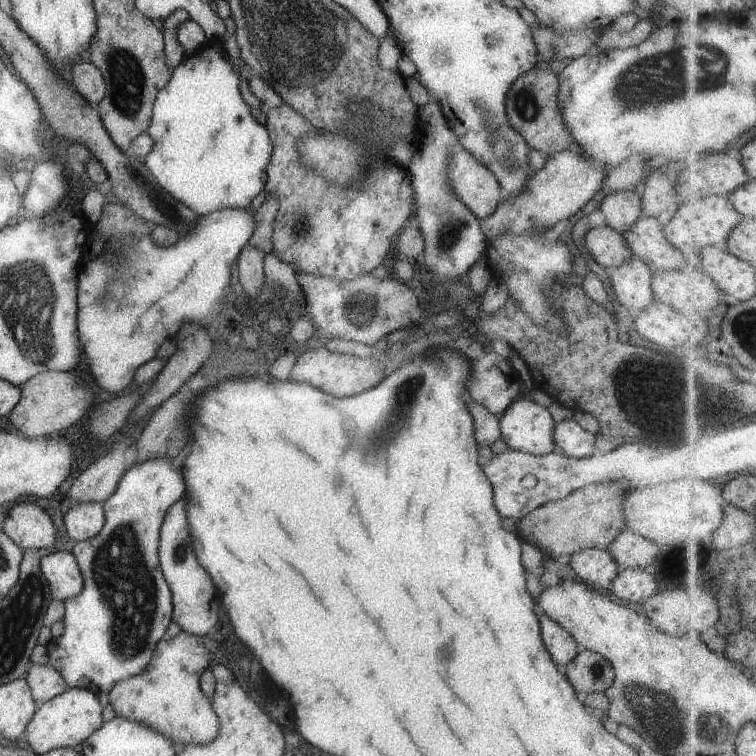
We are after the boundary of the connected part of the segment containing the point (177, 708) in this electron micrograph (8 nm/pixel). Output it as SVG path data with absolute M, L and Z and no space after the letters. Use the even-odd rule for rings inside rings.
M180 631L177 636L168 640L159 640L155 645L151 658L141 674L119 681L108 690L108 703L116 715L125 720L135 721L156 729L162 736L168 738L177 747L183 745L206 745L218 733L218 718L213 712L208 699L199 686L199 675L208 666L209 654L217 652L217 642L210 634L203 637Z

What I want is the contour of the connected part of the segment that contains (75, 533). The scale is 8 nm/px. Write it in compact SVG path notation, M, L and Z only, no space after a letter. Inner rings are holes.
M87 501L65 507L62 520L69 538L75 541L91 538L104 523L102 503Z

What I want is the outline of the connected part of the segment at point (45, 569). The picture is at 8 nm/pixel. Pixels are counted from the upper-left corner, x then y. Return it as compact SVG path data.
M55 550L43 555L40 569L50 588L51 600L64 601L81 592L82 574L75 557L70 552Z

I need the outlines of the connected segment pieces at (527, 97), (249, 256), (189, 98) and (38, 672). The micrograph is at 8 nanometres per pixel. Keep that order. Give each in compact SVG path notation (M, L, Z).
M534 67L517 76L505 96L505 114L507 114L509 126L517 130L517 134L529 144L529 148L539 152L544 158L563 152L575 143L563 122L563 116L557 104L558 88L558 79L548 68L537 70Z
M249 241L238 252L237 280L247 300L260 291L264 276L262 268L264 255L261 249L252 247Z
M206 39L204 45L185 55L172 70L171 77L157 92L152 106L152 116L145 134L151 138L153 147L142 164L173 200L195 210L197 214L207 214L225 206L245 206L243 209L248 209L249 202L267 178L265 168L271 158L272 142L267 130L253 118L249 106L241 98L236 71L223 41Z
M30 664L23 677L32 697L39 702L45 702L67 689L63 677L50 664Z

